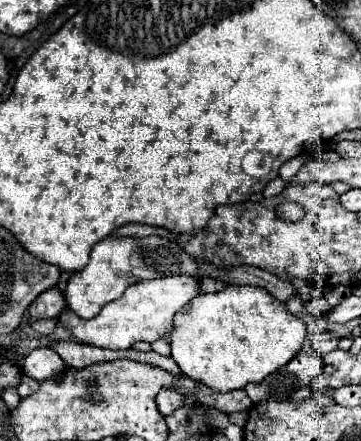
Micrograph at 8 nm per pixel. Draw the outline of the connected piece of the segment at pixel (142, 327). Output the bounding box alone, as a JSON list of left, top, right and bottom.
[58,275,198,349]

